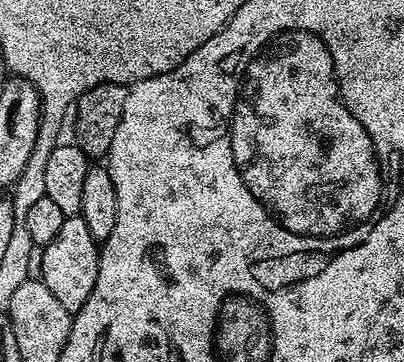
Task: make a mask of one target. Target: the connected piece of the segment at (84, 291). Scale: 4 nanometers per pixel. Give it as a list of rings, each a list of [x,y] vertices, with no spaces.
[[[79,216],[65,217],[62,229],[58,236],[50,240],[39,251],[40,274],[39,281],[50,288],[50,292],[59,300],[66,309],[77,311],[90,300],[90,292],[94,292],[94,284],[98,280],[100,267],[100,246],[90,236],[90,228],[86,228],[86,220]]]

